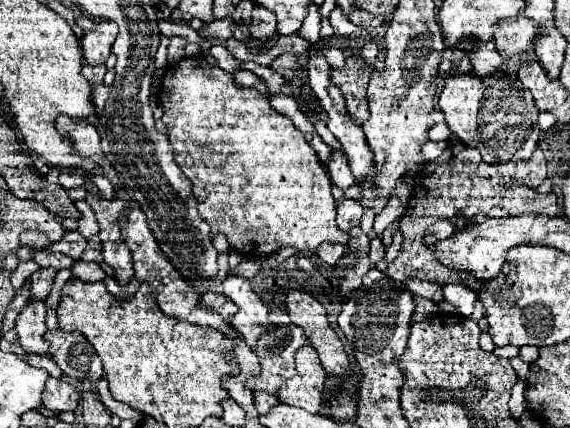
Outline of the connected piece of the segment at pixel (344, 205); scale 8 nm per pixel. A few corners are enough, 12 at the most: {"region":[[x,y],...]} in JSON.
{"region":[[356,200],[338,204],[336,222],[348,232],[360,224],[362,206]]}

